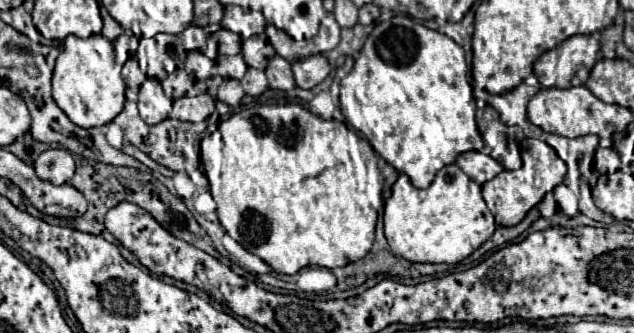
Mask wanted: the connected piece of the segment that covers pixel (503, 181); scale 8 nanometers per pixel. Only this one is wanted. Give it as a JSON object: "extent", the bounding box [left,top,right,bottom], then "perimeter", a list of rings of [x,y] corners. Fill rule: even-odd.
{"extent":[482,140,566,226],"perimeter":[[[522,140],[520,144],[520,154],[524,158],[522,168],[512,170],[512,172],[500,172],[496,178],[490,182],[482,184],[482,198],[488,204],[490,212],[494,214],[496,222],[500,226],[514,226],[518,224],[530,208],[534,208],[546,192],[554,190],[558,184],[562,184],[566,176],[566,164],[558,158],[554,148],[550,148],[542,140]]]}

